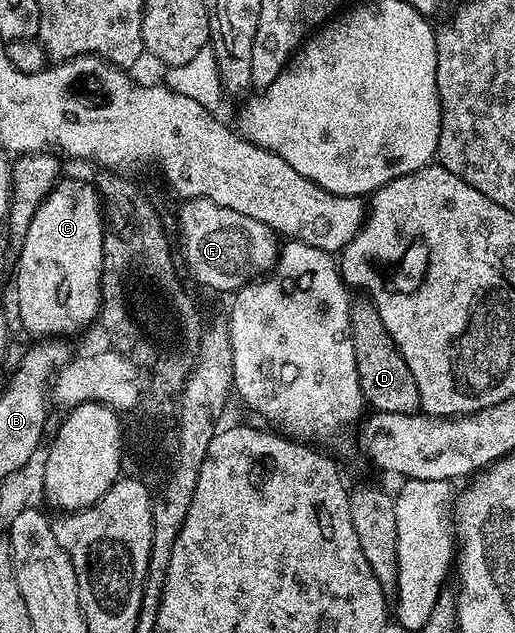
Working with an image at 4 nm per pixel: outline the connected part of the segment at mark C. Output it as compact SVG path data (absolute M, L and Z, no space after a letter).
M61 179L50 191L44 201L38 206L34 218L30 222L30 230L26 230L26 238L18 246L20 261L16 264L16 308L20 311L20 324L29 332L32 338L54 338L66 336L69 330L80 330L88 323L95 321L100 315L100 279L102 278L102 258L104 257L104 239L106 219L102 211L102 198L95 183L84 180Z

